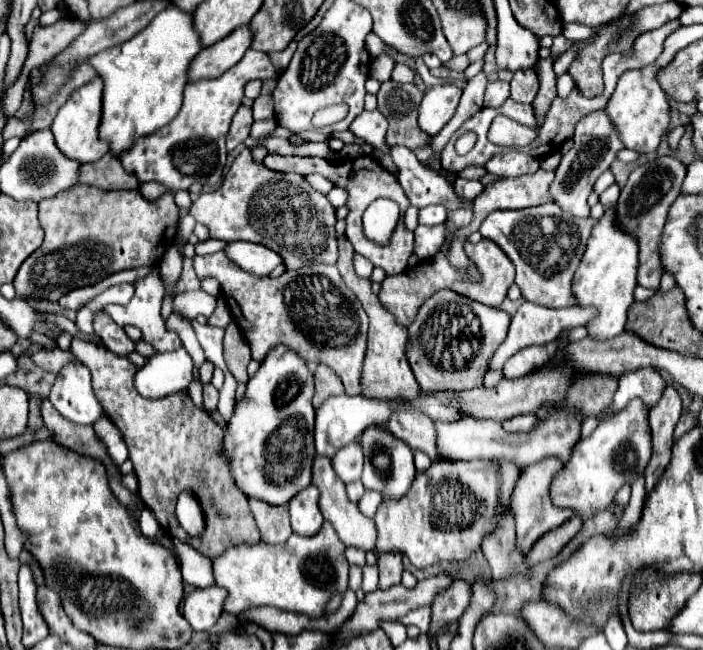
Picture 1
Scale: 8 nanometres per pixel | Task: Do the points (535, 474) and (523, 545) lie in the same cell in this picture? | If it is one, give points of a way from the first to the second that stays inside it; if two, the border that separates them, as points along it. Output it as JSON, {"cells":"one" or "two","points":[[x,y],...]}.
{"cells":"one","points":[[533,532]]}

